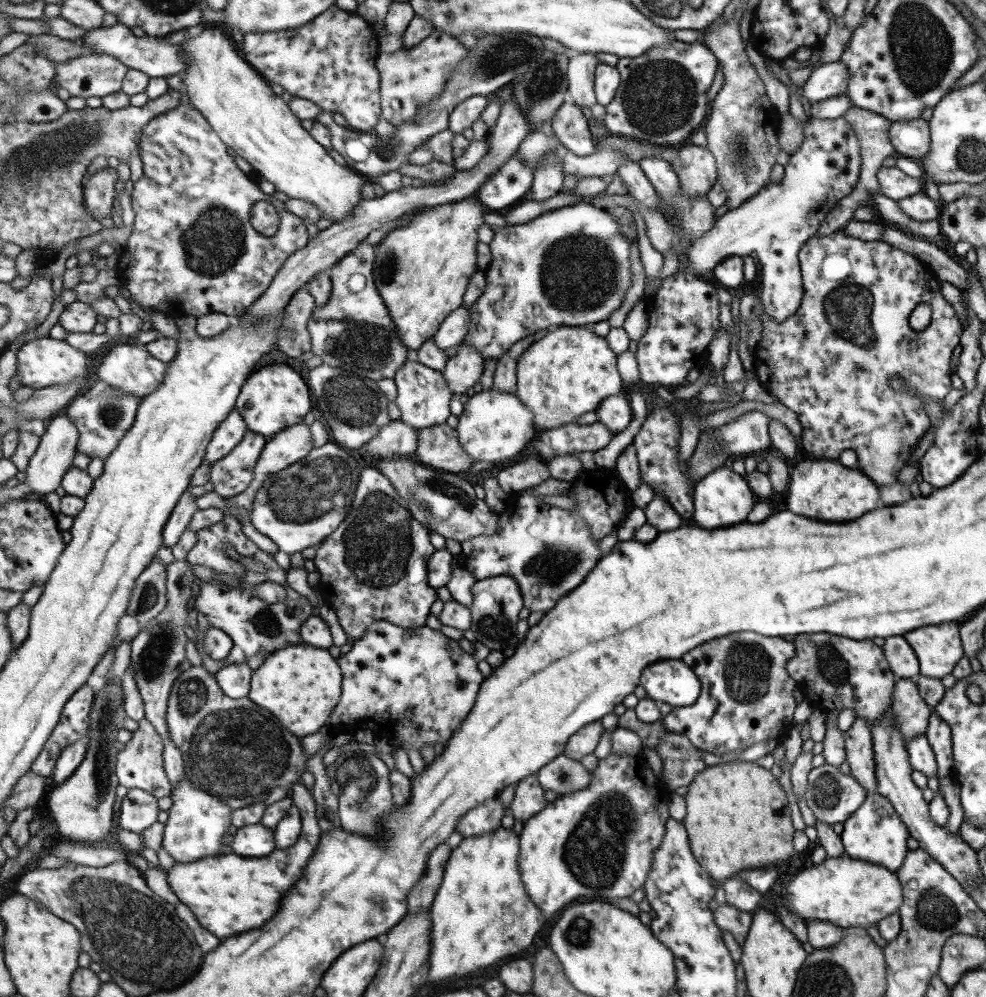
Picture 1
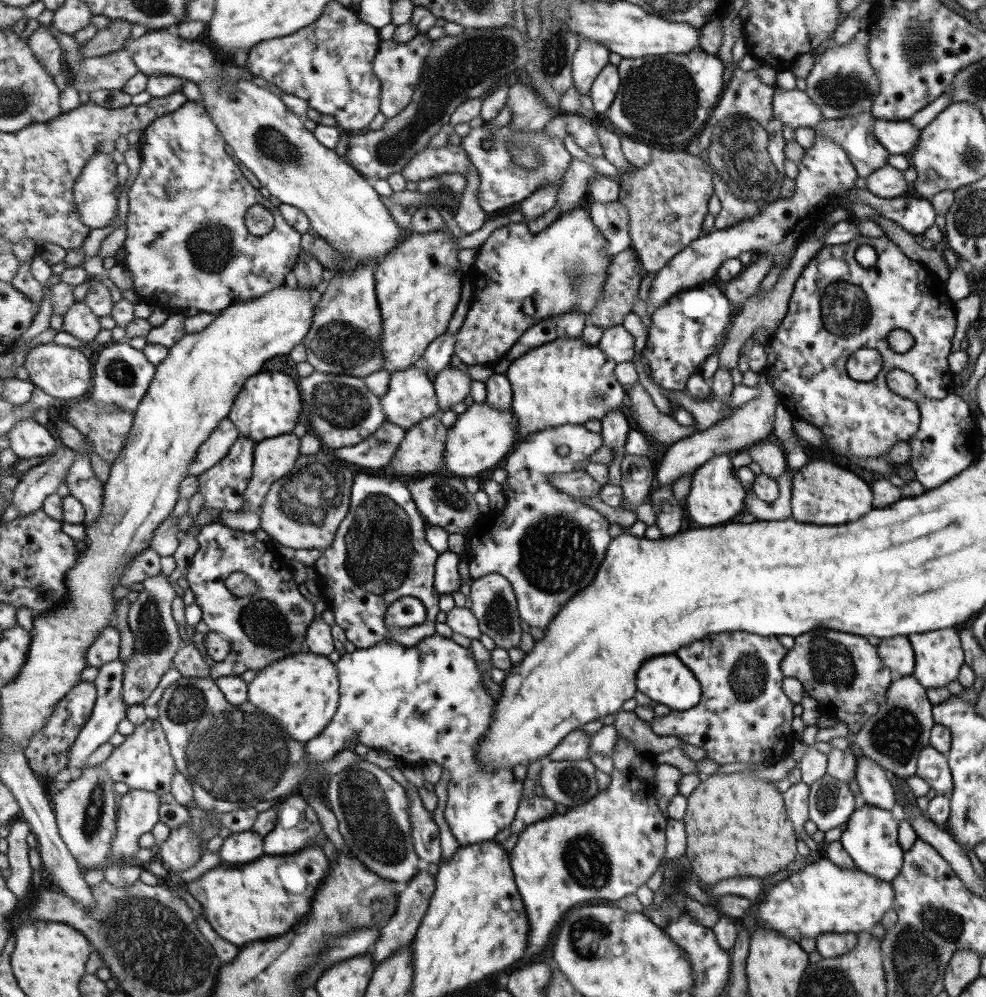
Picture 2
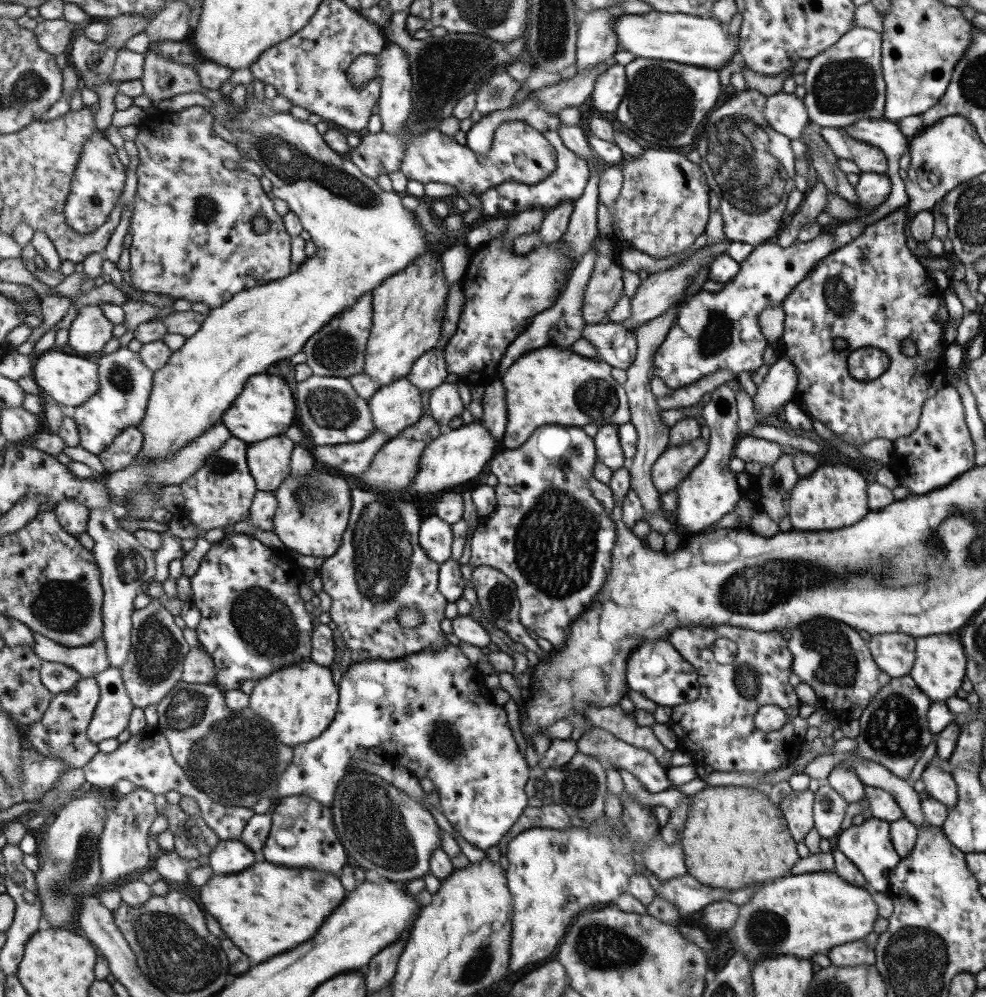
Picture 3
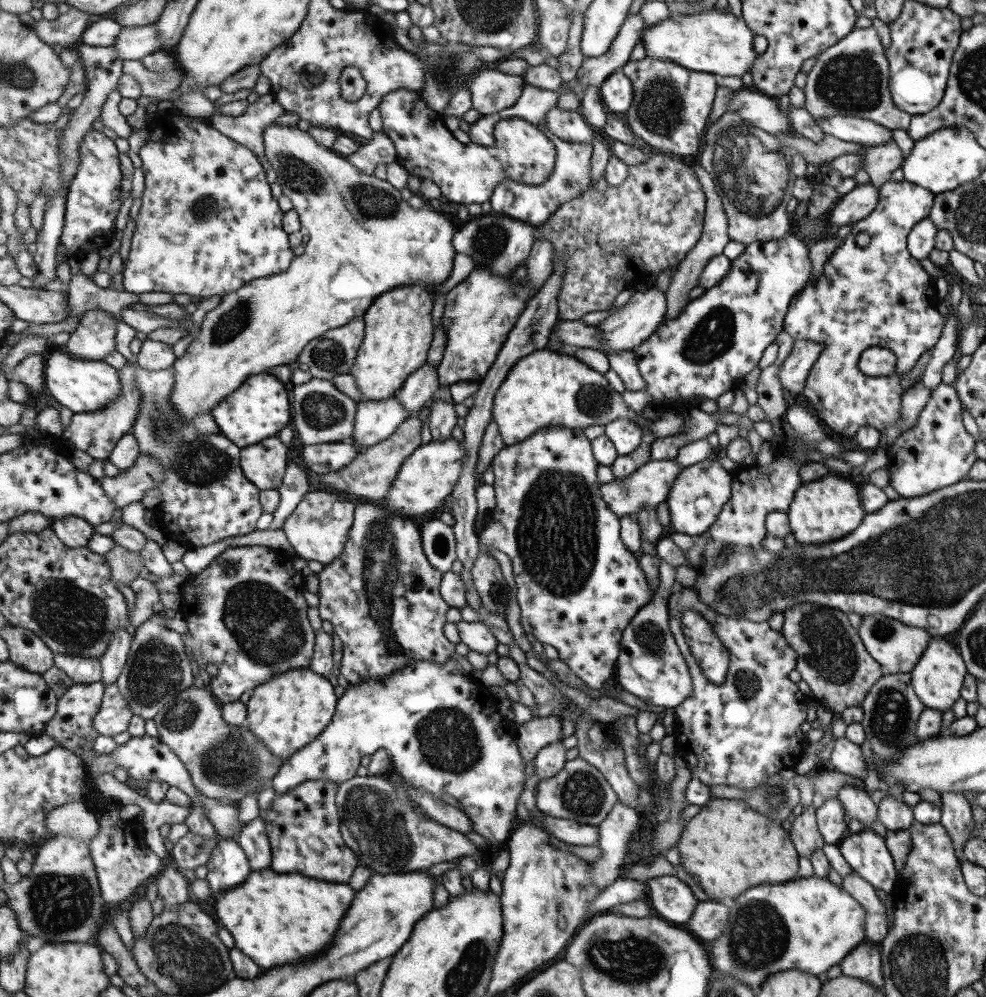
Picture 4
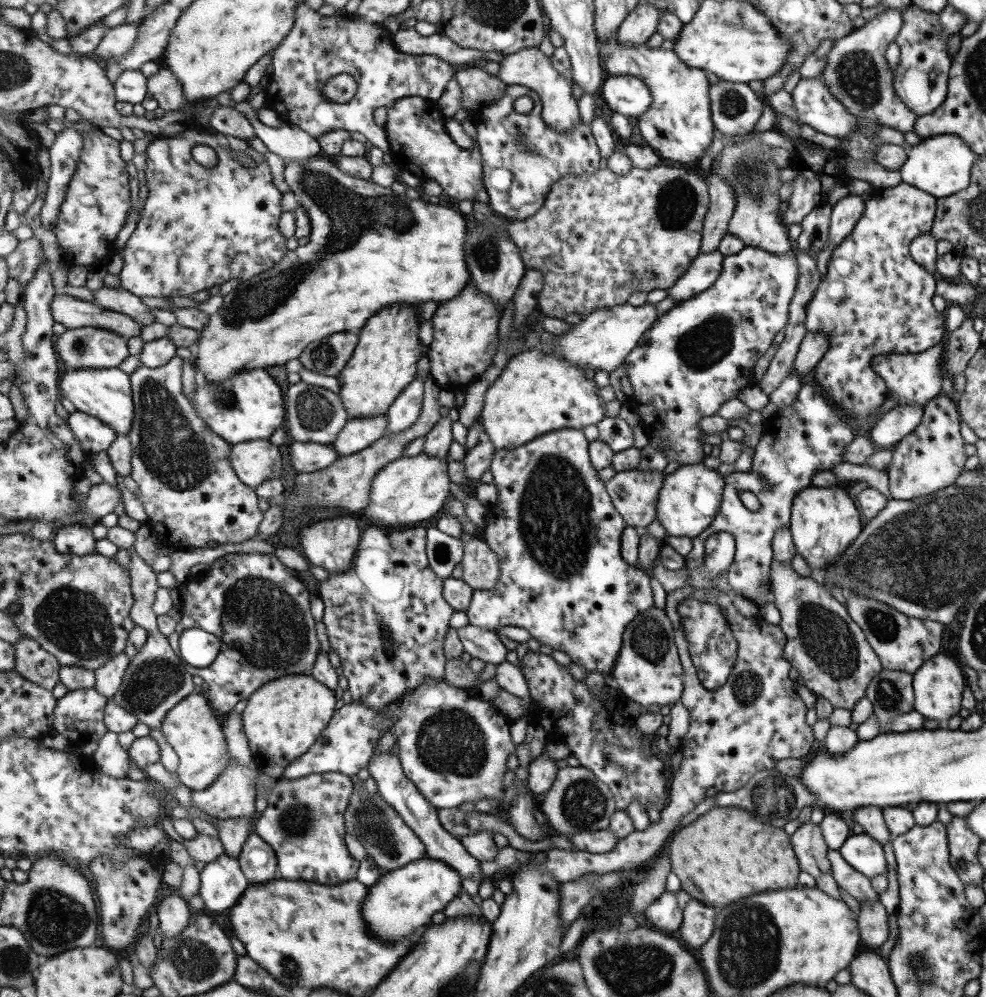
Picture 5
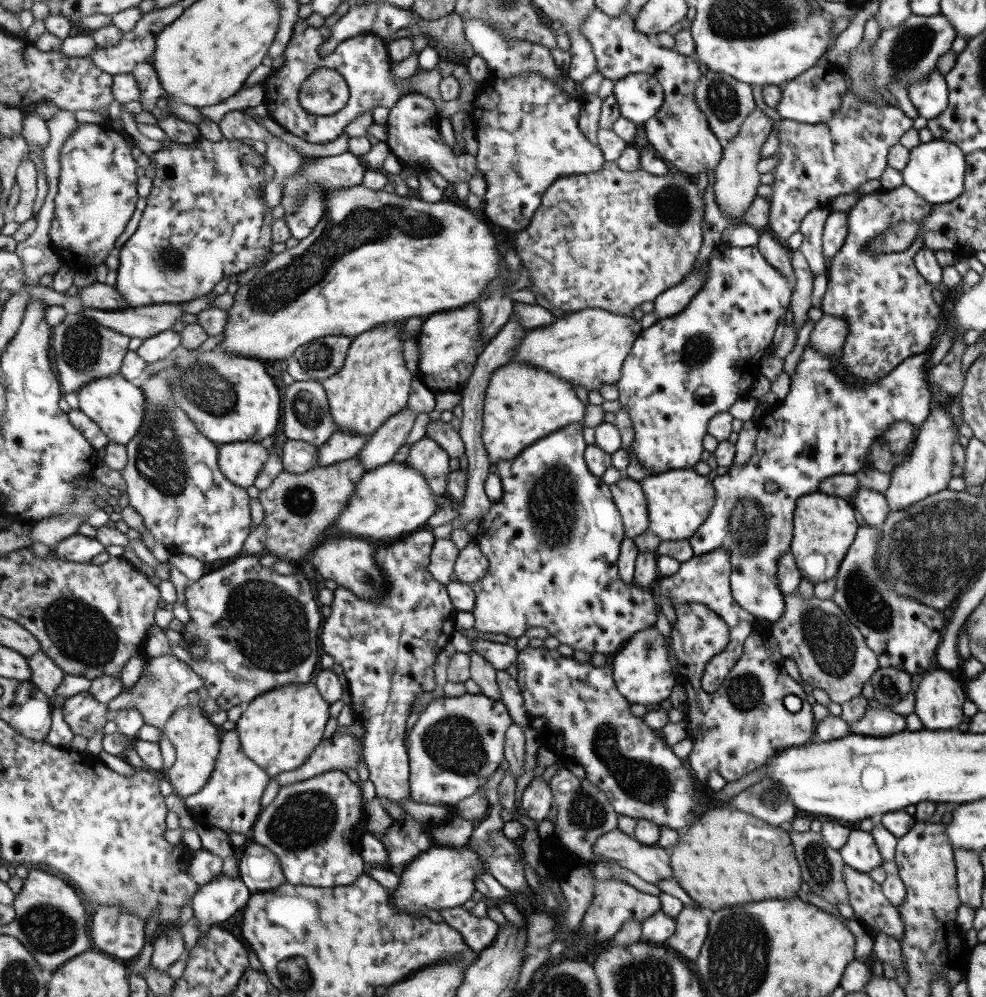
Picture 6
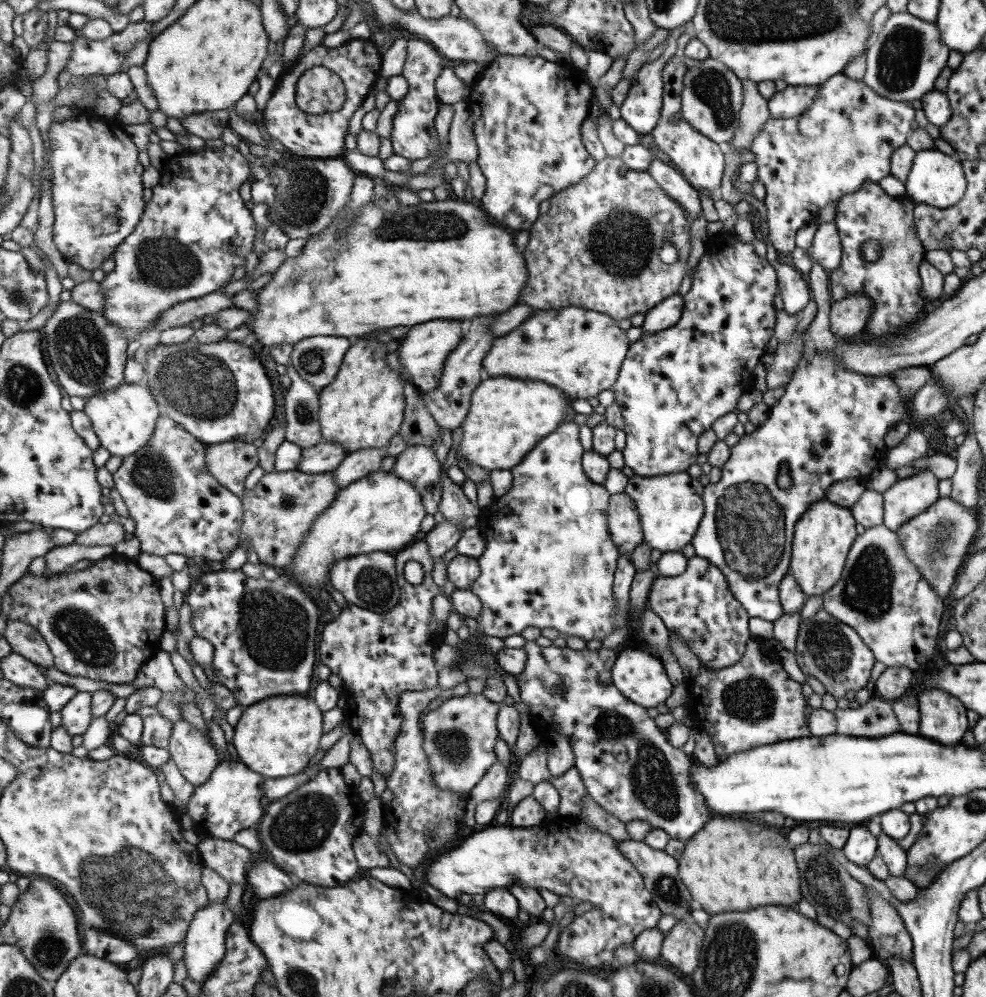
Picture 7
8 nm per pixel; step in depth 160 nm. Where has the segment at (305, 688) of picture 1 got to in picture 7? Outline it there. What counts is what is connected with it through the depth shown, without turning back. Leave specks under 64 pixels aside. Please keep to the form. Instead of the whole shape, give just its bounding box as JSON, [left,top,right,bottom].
[233,694,323,779]

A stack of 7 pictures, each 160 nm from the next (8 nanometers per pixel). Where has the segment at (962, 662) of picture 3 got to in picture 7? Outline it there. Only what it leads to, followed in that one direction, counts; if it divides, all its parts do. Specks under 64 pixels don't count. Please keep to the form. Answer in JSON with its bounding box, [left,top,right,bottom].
[915,689,968,746]

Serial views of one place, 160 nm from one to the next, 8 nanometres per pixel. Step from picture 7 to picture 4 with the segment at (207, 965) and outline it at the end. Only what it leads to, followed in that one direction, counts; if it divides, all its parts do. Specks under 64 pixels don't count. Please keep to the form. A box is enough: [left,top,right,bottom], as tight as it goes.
[206,838,253,897]

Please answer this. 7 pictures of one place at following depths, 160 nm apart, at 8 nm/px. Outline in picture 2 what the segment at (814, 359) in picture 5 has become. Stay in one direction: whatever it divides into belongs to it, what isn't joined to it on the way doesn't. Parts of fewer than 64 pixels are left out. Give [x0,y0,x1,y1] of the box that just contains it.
[655,370,781,485]

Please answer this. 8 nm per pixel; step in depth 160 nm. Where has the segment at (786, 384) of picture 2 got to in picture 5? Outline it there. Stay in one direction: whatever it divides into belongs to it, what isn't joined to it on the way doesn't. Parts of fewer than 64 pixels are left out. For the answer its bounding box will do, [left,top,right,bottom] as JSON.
[803,181,944,427]

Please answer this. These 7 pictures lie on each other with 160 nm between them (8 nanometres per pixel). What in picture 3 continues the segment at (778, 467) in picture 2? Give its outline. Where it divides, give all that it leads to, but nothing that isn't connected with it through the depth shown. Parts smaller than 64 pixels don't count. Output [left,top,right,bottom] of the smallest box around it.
[734,434,782,466]

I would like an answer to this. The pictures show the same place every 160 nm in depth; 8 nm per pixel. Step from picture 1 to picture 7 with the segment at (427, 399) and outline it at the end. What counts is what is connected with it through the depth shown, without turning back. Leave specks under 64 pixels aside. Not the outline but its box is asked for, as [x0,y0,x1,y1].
[299,442,348,473]

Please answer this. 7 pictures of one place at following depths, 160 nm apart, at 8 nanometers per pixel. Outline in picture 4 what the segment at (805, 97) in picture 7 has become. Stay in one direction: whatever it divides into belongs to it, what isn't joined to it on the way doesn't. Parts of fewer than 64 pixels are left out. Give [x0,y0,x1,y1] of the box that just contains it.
[815,114,892,147]

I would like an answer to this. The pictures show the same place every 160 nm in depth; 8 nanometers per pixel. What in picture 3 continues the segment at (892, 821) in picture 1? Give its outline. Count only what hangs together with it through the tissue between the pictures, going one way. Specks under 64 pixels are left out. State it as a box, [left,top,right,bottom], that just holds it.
[833,817,901,893]

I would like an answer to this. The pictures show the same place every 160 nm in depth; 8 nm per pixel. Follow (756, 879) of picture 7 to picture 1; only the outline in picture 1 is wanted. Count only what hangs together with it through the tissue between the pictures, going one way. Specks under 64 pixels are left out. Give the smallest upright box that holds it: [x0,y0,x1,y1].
[684,761,795,880]

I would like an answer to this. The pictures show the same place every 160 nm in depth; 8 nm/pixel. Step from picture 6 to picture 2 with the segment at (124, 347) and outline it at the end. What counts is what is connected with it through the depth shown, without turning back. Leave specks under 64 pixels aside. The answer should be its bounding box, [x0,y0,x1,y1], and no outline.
[64,303,101,344]

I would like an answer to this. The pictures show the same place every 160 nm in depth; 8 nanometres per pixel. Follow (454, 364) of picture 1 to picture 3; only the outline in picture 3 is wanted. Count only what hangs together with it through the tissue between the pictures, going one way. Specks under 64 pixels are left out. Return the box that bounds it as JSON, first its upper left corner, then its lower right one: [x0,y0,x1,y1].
[429,379,465,431]

